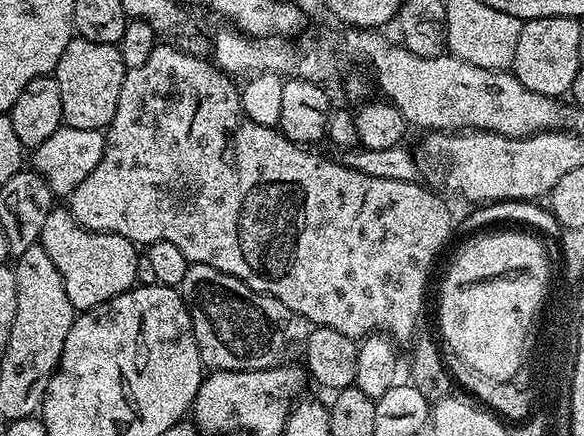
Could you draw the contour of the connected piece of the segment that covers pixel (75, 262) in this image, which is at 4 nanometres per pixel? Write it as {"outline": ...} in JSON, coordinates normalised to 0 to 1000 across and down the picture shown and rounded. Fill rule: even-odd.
{"outline":[[[116,477],[86,482],[80,505],[74,505],[74,523],[67,562],[87,587],[94,615],[101,615],[101,633],[108,633],[108,661],[115,661],[115,688],[122,688],[127,713],[154,711],[211,670],[228,663],[235,644],[236,567],[202,537],[185,537],[168,528],[152,528],[137,518]]]}

